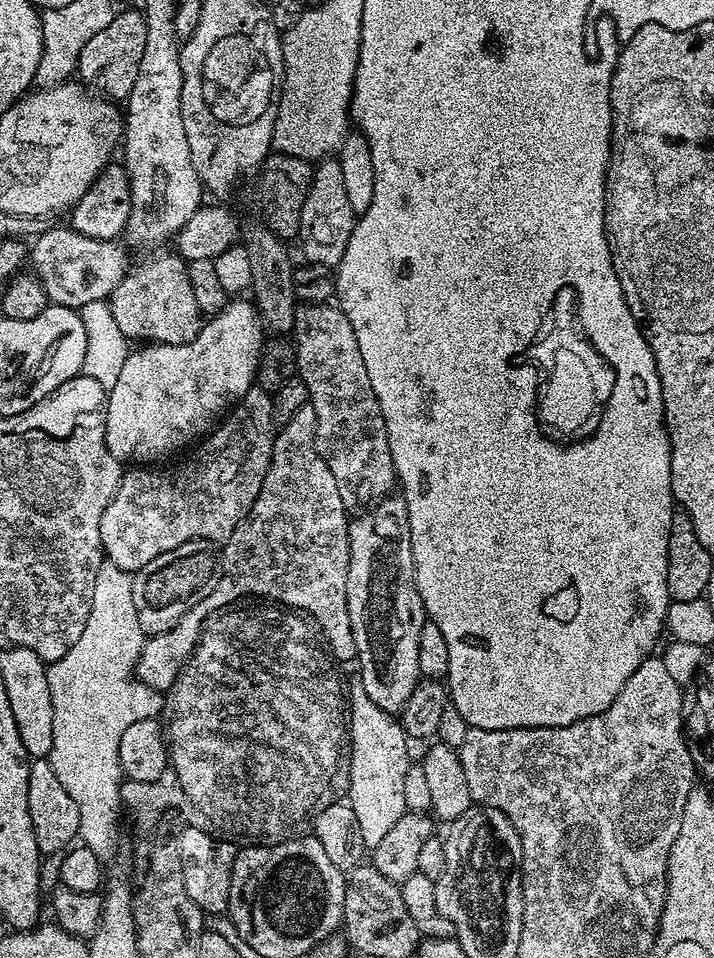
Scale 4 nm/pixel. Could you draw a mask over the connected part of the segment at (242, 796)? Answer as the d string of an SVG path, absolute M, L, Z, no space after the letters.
M233 602L223 608L218 609L217 612L212 613L208 617L201 633L200 640L196 643L196 649L192 651L192 655L187 664L180 669L180 676L176 681L173 682L170 689L170 695L172 695L172 700L170 696L170 707L167 709L166 717L166 735L168 738L168 759L170 761L170 772L171 775L176 775L176 784L180 788L160 788L159 783L155 784L133 784L131 782L124 782L120 785L120 803L126 809L126 812L129 812L132 815L132 820L136 823L136 856L140 859L140 862L147 862L152 853L154 847L154 839L152 840L152 835L156 832L156 827L160 824L160 815L167 810L168 807L172 807L174 811L181 812L184 815L183 823L185 825L197 828L203 832L208 832L211 836L217 838L223 838L225 840L231 840L233 842L260 842L263 841L265 844L281 844L284 840L291 840L292 837L301 835L305 831L304 828L313 823L316 819L316 815L319 814L322 810L326 810L326 806L337 803L339 794L347 793L348 783L350 782L350 758L352 757L350 751L350 745L348 743L348 718L346 715L346 692L340 689L340 676L335 672L334 661L325 645L322 643L321 637L317 635L314 631L313 625L309 623L303 615L297 614L295 611L289 610L287 607L281 606L276 602Z

